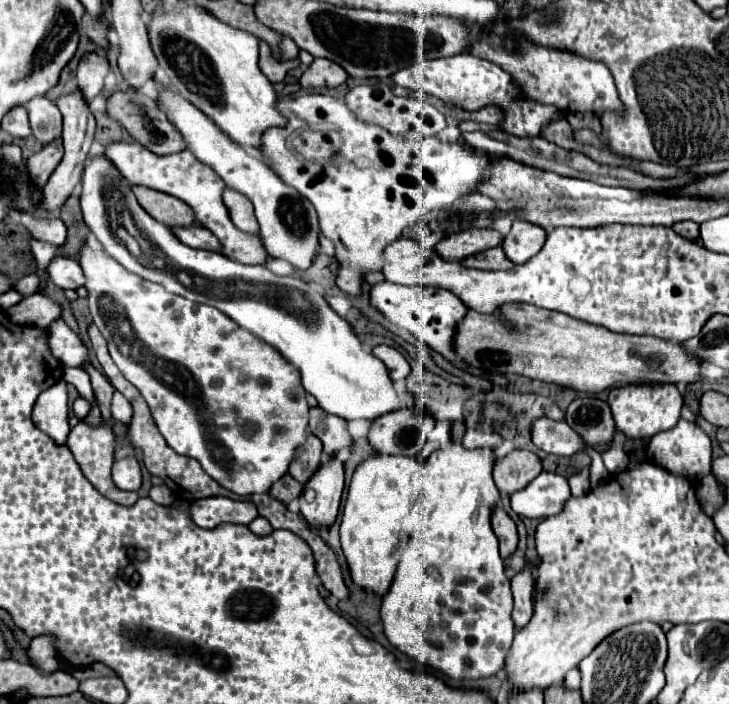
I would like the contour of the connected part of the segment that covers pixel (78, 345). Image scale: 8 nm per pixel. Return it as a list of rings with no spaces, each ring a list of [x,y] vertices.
[[[62,318],[54,320],[46,330],[48,330],[48,346],[52,350],[52,356],[62,366],[84,368],[86,364],[92,362],[84,342],[78,338],[76,332],[70,330],[70,326]]]

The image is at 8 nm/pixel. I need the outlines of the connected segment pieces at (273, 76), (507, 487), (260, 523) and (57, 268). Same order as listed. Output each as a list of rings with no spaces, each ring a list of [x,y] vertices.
[[[259,40],[259,66],[263,74],[272,83],[283,82],[287,72],[300,64],[296,58],[287,62],[278,62],[271,56],[271,50],[266,42]]]
[[[512,450],[504,458],[496,460],[494,482],[498,490],[514,494],[528,486],[542,472],[542,462],[534,452]]]
[[[258,516],[258,518],[254,518],[252,522],[250,522],[250,526],[248,526],[254,534],[258,534],[258,536],[264,536],[264,534],[270,534],[272,532],[272,526],[270,526],[270,522],[266,520],[266,518],[262,518],[262,516]]]
[[[54,256],[48,266],[44,268],[44,274],[48,280],[52,280],[60,288],[76,290],[78,286],[84,286],[84,274],[78,266],[78,262],[66,258],[66,256]]]

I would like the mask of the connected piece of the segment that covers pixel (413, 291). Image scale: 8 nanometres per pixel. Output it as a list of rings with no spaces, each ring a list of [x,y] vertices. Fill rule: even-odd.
[[[384,280],[384,282],[378,282],[372,286],[370,304],[378,312],[382,312],[392,324],[412,332],[418,340],[422,340],[424,344],[428,344],[436,352],[444,354],[456,366],[464,366],[458,360],[458,356],[454,356],[454,352],[450,352],[450,340],[454,336],[454,324],[458,320],[462,320],[462,316],[466,314],[464,302],[454,292],[444,290],[444,288],[436,288],[436,286],[400,286],[400,284]]]

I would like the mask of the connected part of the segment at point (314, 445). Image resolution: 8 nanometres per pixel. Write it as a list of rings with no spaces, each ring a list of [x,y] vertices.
[[[308,432],[304,444],[294,452],[294,460],[290,462],[290,476],[296,478],[300,484],[304,484],[312,472],[320,466],[322,462],[322,442]]]

